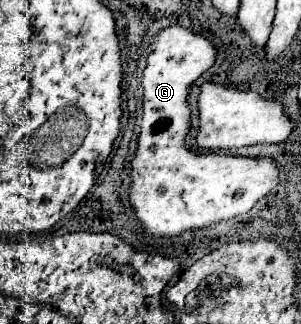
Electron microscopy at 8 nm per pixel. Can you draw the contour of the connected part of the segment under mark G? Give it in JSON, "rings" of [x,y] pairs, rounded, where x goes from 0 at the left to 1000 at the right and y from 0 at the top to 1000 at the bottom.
{"rings":[[[565,80],[532,93],[505,117],[505,160],[492,173],[492,204],[478,216],[478,377],[465,389],[458,469],[439,494],[439,574],[432,617],[472,685],[492,728],[591,728],[618,710],[684,704],[738,679],[764,679],[777,667],[817,660],[857,617],[870,617],[897,586],[910,586],[937,562],[937,512],[904,488],[817,488],[817,481],[764,481],[764,475],[658,475],[638,451],[618,444],[631,407],[638,340],[625,327],[625,284],[651,247],[704,210],[718,191],[724,154],[711,136],[605,80]]]}

